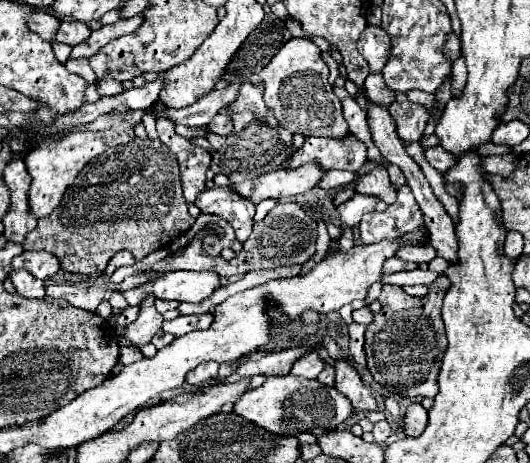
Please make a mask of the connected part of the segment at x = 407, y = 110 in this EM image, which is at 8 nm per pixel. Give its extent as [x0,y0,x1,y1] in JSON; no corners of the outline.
[389,101,429,141]

